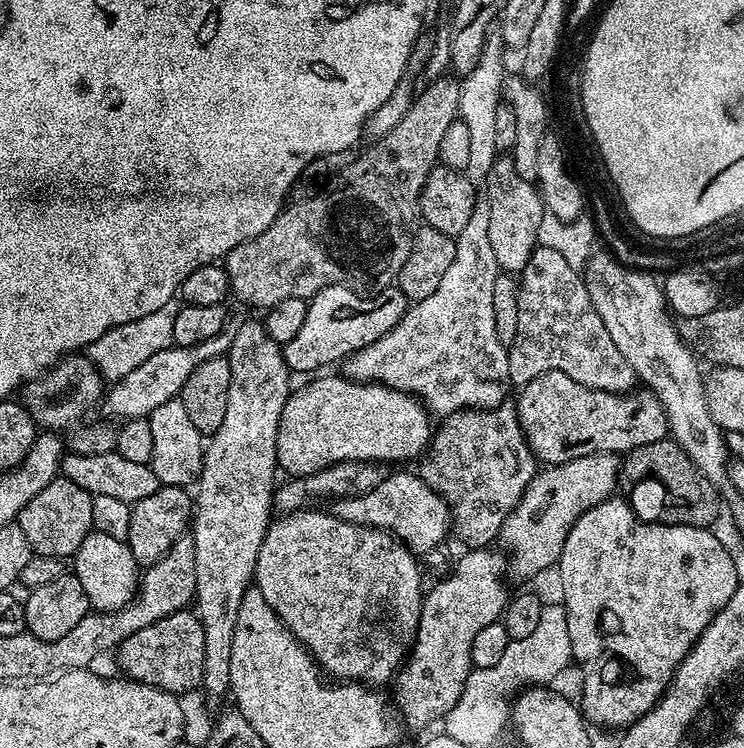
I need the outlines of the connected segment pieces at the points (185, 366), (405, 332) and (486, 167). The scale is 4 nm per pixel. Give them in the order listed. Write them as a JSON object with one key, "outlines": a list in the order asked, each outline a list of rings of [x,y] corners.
{"outlines":[[[[225,330],[214,338],[206,338],[206,342],[198,342],[194,346],[163,348],[158,354],[154,354],[154,358],[148,358],[146,362],[142,362],[142,366],[134,366],[130,374],[115,381],[107,389],[102,400],[102,409],[104,408],[106,414],[104,416],[120,416],[121,421],[142,420],[151,416],[154,410],[158,410],[158,406],[179,397],[182,386],[186,386],[186,378],[194,374],[194,366],[210,358],[225,355],[232,345],[232,338],[233,333]]],[[[477,195],[470,222],[462,226],[455,242],[454,262],[450,262],[450,270],[446,270],[442,282],[438,282],[438,290],[434,290],[430,298],[415,301],[392,331],[378,338],[378,342],[353,352],[343,361],[342,372],[347,379],[385,384],[388,388],[419,398],[433,413],[439,414],[459,412],[465,408],[496,408],[509,399],[508,350],[498,338],[498,330],[494,326],[494,282],[500,267],[490,247],[487,195]]],[[[489,38],[484,41],[484,49],[474,70],[463,77],[460,84],[460,111],[458,118],[466,122],[470,129],[470,162],[466,175],[473,188],[485,187],[486,177],[492,171],[492,165],[498,159],[496,147],[496,114],[502,108],[502,93],[506,88],[506,71],[504,72],[504,54],[506,48],[499,39]]]]}

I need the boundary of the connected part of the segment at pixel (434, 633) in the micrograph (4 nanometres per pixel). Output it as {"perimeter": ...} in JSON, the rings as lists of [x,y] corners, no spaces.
{"perimeter":[[[491,547],[465,551],[465,556],[456,564],[456,572],[450,573],[445,580],[440,580],[433,588],[431,585],[427,589],[424,608],[420,612],[420,625],[410,649],[410,657],[394,680],[396,704],[400,707],[405,722],[412,728],[424,728],[427,724],[434,723],[436,719],[437,723],[447,716],[454,702],[458,702],[466,686],[466,678],[472,673],[472,647],[478,630],[482,630],[482,626],[497,623],[504,615],[504,606],[510,599],[510,592],[504,589],[504,580],[500,575],[504,570],[506,572],[506,560],[505,557],[502,558],[492,551]]]}

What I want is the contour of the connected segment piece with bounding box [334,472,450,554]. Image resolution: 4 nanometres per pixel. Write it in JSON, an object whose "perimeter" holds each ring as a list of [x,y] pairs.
{"perimeter":[[[396,472],[385,475],[374,488],[335,501],[335,515],[351,524],[365,524],[368,528],[383,528],[398,540],[403,540],[413,553],[432,552],[444,539],[450,536],[450,513],[448,503],[419,475],[408,472]]]}

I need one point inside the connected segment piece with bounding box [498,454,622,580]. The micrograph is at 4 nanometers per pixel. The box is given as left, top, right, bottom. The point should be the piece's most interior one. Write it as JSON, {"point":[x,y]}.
{"point":[534,533]}

